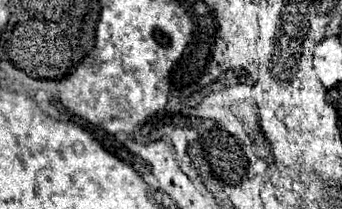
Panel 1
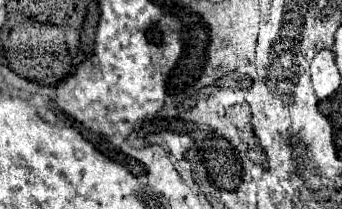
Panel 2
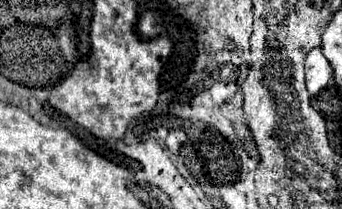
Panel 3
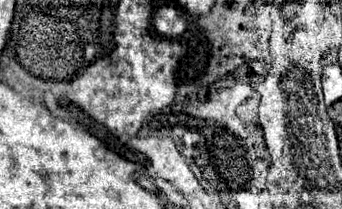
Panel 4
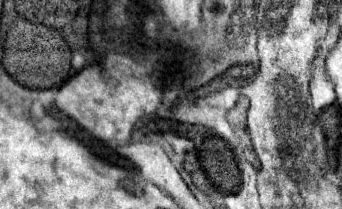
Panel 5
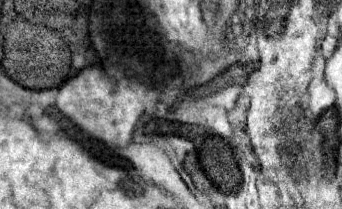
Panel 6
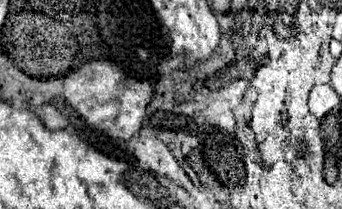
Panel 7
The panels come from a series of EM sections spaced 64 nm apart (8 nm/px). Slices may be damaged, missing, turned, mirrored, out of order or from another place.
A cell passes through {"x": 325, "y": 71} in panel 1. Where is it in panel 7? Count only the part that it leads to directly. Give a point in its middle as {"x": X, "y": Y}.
{"x": 323, "y": 99}

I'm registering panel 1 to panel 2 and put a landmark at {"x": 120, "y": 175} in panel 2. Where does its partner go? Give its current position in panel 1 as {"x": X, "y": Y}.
{"x": 124, "y": 171}

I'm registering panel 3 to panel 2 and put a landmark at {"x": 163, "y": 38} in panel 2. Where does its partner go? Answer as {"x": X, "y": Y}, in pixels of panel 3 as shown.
{"x": 155, "y": 35}

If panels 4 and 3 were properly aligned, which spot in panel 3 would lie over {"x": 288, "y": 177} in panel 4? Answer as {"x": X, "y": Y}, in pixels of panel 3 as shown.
{"x": 276, "y": 174}

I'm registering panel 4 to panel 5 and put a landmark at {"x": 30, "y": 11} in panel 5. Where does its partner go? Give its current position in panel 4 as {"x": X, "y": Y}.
{"x": 43, "y": 3}

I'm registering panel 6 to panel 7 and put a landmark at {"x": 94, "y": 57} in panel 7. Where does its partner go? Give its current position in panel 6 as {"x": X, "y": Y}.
{"x": 86, "y": 67}

